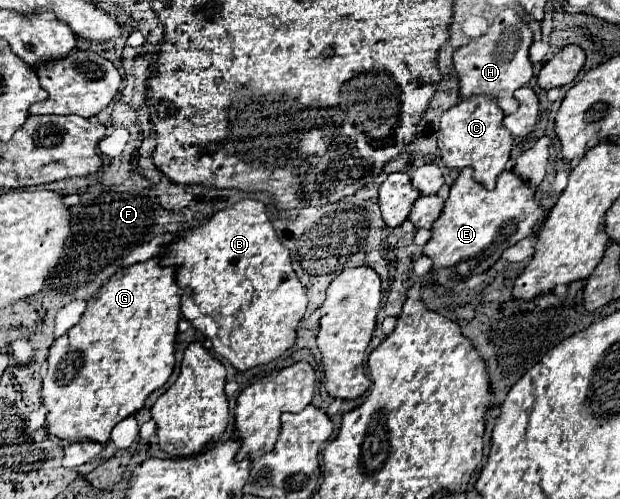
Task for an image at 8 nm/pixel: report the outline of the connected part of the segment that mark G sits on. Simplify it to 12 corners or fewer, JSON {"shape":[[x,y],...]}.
{"shape":[[120,268],[50,346],[46,428],[106,444],[174,370],[184,290]]}

